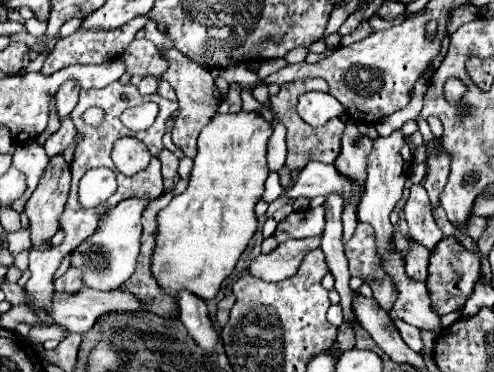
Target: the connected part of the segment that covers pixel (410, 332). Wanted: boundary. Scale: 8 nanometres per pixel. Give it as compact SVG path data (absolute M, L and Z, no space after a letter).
M394 320L394 324L396 324L396 328L400 330L402 340L404 340L414 352L422 354L422 352L424 352L424 344L422 344L422 338L420 338L420 330L414 328L414 326L410 326L410 324L406 324L406 322L402 322L402 320Z

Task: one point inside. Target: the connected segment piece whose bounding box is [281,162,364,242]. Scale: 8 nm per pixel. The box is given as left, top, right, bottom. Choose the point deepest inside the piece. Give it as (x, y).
(317, 178)

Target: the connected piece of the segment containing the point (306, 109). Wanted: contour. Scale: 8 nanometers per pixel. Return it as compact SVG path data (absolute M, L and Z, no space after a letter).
M306 92L298 98L298 114L310 126L322 126L328 120L342 116L344 108L326 92Z

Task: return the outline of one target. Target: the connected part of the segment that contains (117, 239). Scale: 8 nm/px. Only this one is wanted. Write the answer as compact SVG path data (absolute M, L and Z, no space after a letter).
M142 198L122 200L100 218L96 232L72 252L72 266L82 268L84 286L96 290L116 290L134 274L136 258L140 252L140 234L142 234L140 218L148 204L150 200Z

